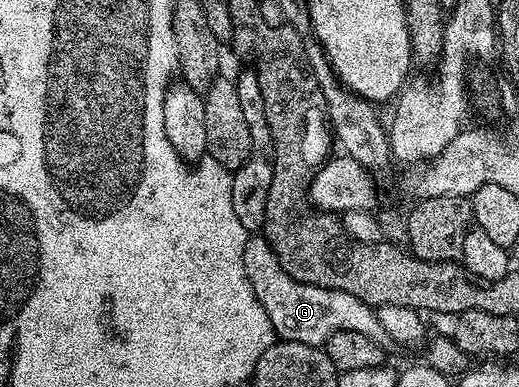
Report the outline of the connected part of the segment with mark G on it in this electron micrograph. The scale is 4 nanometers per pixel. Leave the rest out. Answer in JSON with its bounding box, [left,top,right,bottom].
[244,236,389,347]

